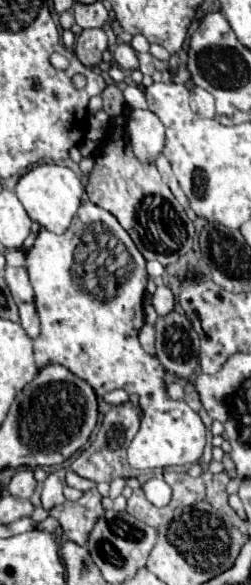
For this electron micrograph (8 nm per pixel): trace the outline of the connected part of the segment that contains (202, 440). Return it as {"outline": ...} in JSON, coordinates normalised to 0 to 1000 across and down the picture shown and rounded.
{"outline":[[[331,342],[323,352],[315,352],[315,362],[307,362],[307,369],[291,373],[291,383],[275,386],[267,397],[251,397],[251,400],[211,400],[211,397],[163,390],[163,397],[147,400],[147,410],[139,410],[131,424],[108,427],[108,465],[116,465],[116,475],[124,475],[124,489],[131,489],[131,496],[139,496],[139,523],[147,523],[147,537],[155,537],[155,547],[163,547],[163,571],[139,578],[139,588],[131,588],[131,591],[139,591],[139,622],[147,622],[155,629],[171,629],[171,626],[187,626],[187,622],[203,622],[203,619],[243,622],[243,626],[275,629],[299,643],[347,650],[347,653],[371,660],[378,674],[394,674],[394,677],[410,677],[410,674],[426,674],[426,670],[442,670],[442,667],[458,667],[458,663],[490,663],[490,667],[506,667],[514,674],[546,674],[546,677],[554,677],[554,691],[562,691],[562,697],[570,697],[570,704],[578,704],[578,721],[562,721],[562,732],[554,732],[546,745],[530,749],[530,756],[522,756],[514,766],[506,766],[514,793],[522,793],[530,800],[546,800],[546,803],[649,800],[653,821],[685,832],[681,851],[689,841],[689,814],[697,814],[697,810],[745,807],[761,817],[801,817],[801,814],[809,814],[809,827],[825,827],[825,834],[809,831],[809,834],[801,834],[801,844],[809,844],[809,838],[825,838],[825,848],[865,848],[865,855],[880,851],[880,858],[904,858],[904,872],[896,872],[896,875],[880,872],[888,865],[841,865],[841,875],[849,875],[857,882],[888,882],[888,879],[920,875],[928,870],[912,865],[908,844],[900,839],[900,831],[920,821],[916,815],[900,807],[880,807],[873,810],[841,809],[833,805],[833,791],[841,786],[801,786],[801,779],[809,779],[809,773],[817,773],[817,762],[825,762],[825,742],[841,742],[841,762],[849,762],[841,732],[825,732],[825,728],[809,725],[801,711],[793,711],[769,697],[753,697],[729,684],[681,684],[681,680],[657,674],[657,653],[649,653],[657,629],[633,622],[633,615],[625,615],[618,609],[594,609],[594,605],[562,595],[562,588],[554,588],[554,581],[546,581],[546,568],[554,568],[554,561],[578,554],[578,547],[570,547],[570,503],[578,503],[578,489],[586,489],[578,441],[562,438],[562,431],[546,427],[546,421],[530,417],[530,410],[514,407],[514,400],[490,393],[490,386],[466,379],[466,373],[458,373],[442,362],[426,362],[426,359],[394,356],[386,349],[371,349],[363,342]]]}

